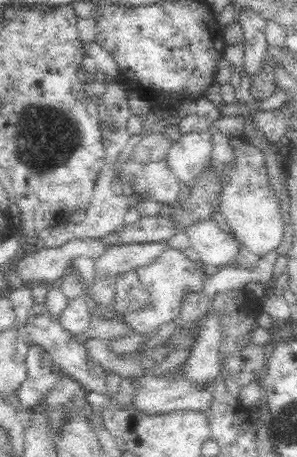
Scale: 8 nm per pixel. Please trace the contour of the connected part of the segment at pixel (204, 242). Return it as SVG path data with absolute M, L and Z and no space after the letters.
M212 219L192 223L185 232L190 247L200 256L200 262L210 269L233 263L237 241L218 228Z

